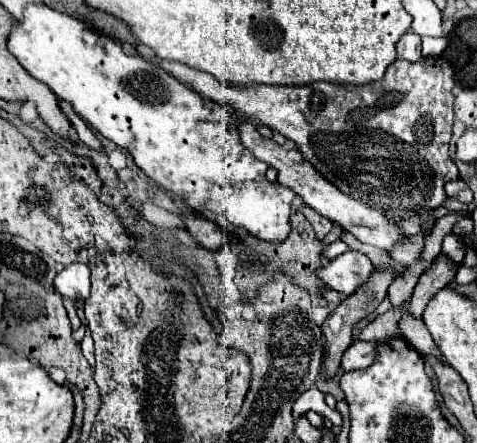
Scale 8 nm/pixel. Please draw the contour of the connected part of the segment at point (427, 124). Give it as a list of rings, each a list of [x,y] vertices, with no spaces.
[[[442,56],[422,58],[422,62],[396,60],[388,66],[384,78],[360,88],[334,86],[328,82],[314,82],[308,86],[232,86],[222,84],[214,76],[194,70],[182,62],[168,62],[160,58],[146,58],[154,66],[168,70],[170,76],[180,78],[196,94],[206,100],[232,108],[244,118],[256,118],[262,126],[296,142],[300,154],[338,190],[382,210],[392,220],[424,216],[446,200],[444,182],[458,178],[458,168],[448,156],[448,142],[452,136],[452,104],[454,104],[454,76],[450,64]]]

